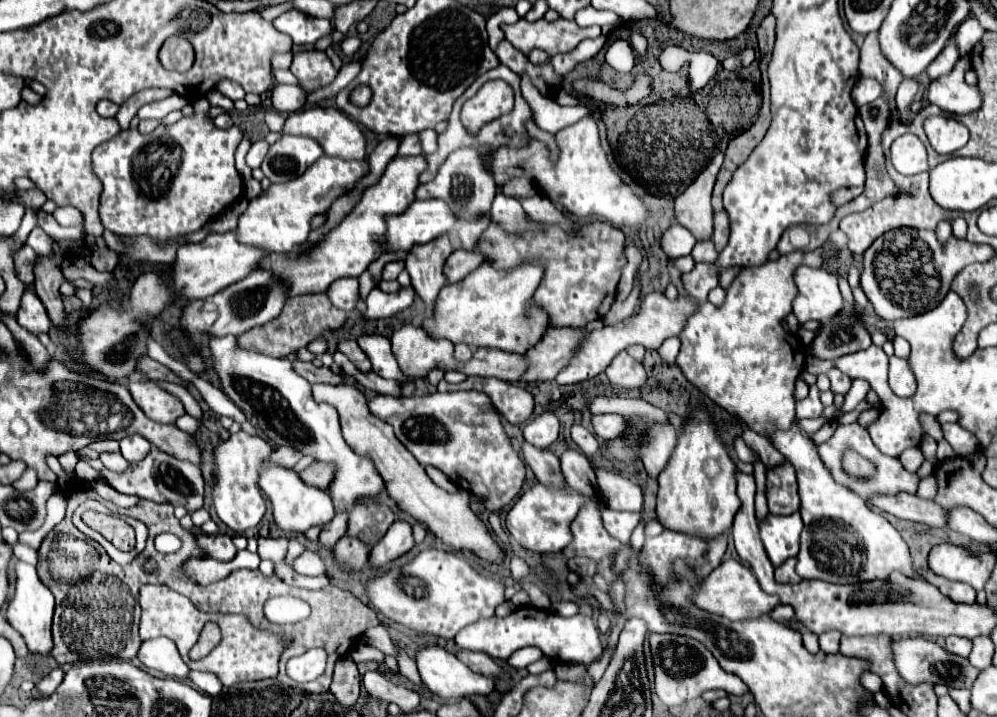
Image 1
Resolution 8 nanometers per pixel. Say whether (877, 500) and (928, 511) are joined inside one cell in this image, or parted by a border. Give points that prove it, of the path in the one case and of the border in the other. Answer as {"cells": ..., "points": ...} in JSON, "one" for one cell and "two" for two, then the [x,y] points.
{"cells":"one","points":[[903,511]]}

